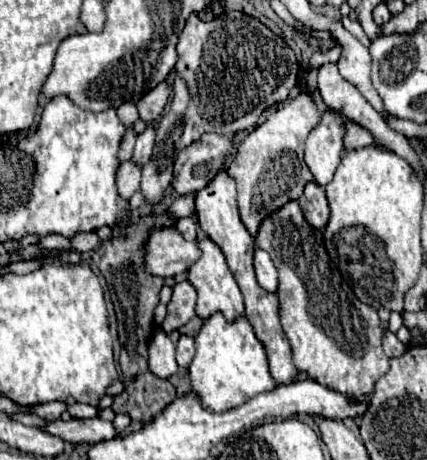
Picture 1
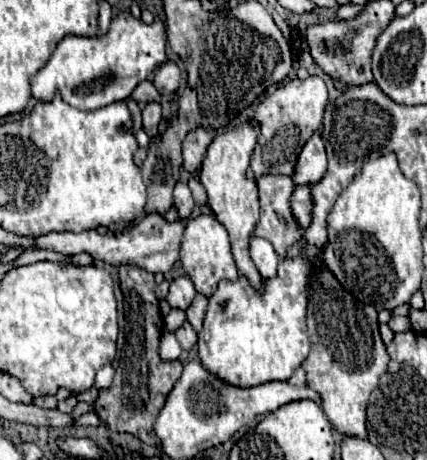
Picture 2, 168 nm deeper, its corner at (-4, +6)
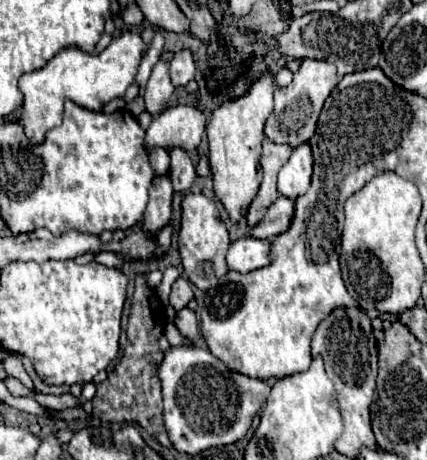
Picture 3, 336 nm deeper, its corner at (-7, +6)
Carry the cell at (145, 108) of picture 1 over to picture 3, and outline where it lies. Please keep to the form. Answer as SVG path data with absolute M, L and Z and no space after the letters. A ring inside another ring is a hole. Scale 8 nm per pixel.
M180 51L174 55L174 59L170 61L170 79L174 87L184 87L188 85L188 81L194 79L196 73L196 65L194 59L190 55L190 51Z

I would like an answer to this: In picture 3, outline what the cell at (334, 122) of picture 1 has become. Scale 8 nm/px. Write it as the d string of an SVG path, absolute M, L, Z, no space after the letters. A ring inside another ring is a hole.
M308 143L296 147L292 157L288 159L288 163L282 167L282 171L278 175L280 195L290 197L290 199L296 199L296 197L304 195L310 187L312 165L314 165L312 147Z

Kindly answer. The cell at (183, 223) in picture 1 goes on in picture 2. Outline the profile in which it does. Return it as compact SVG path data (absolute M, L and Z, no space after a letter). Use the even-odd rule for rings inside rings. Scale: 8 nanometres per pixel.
M177 181L175 191L173 191L173 197L175 197L175 207L179 211L179 217L181 219L189 217L191 211L193 211L193 207L195 207L195 201L193 201L193 195L191 195L191 189L187 187L187 183Z

